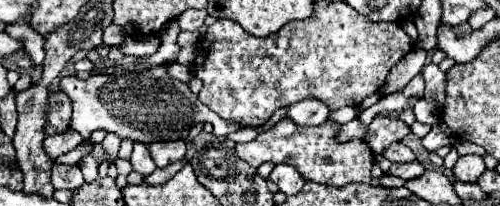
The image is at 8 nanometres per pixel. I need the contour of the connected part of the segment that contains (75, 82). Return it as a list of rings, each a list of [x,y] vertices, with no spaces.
[[[166,65],[152,67],[148,71],[126,71],[126,73],[94,73],[86,81],[76,77],[60,79],[60,91],[72,99],[72,119],[70,127],[76,129],[82,139],[88,139],[92,131],[104,129],[106,133],[116,133],[122,139],[132,139],[138,143],[156,143],[186,139],[188,131],[196,123],[210,121],[218,127],[222,121],[212,113],[200,99],[188,89],[186,83],[172,79],[166,73]]]

